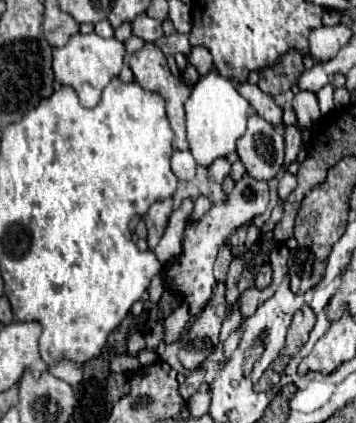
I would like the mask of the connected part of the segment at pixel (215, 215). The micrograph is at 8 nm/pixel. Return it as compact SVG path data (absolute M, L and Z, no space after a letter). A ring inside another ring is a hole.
M244 174L244 178L238 180L234 190L228 194L226 202L218 202L218 206L212 206L196 224L186 220L182 252L172 262L164 264L162 278L164 278L166 290L178 294L182 298L182 302L188 304L190 316L200 314L212 296L212 286L216 282L212 268L218 258L218 250L222 246L230 244L228 240L230 240L230 234L234 234L234 230L246 226L256 216L262 216L266 212L268 200L270 200L268 184L264 180L254 180L252 176Z

